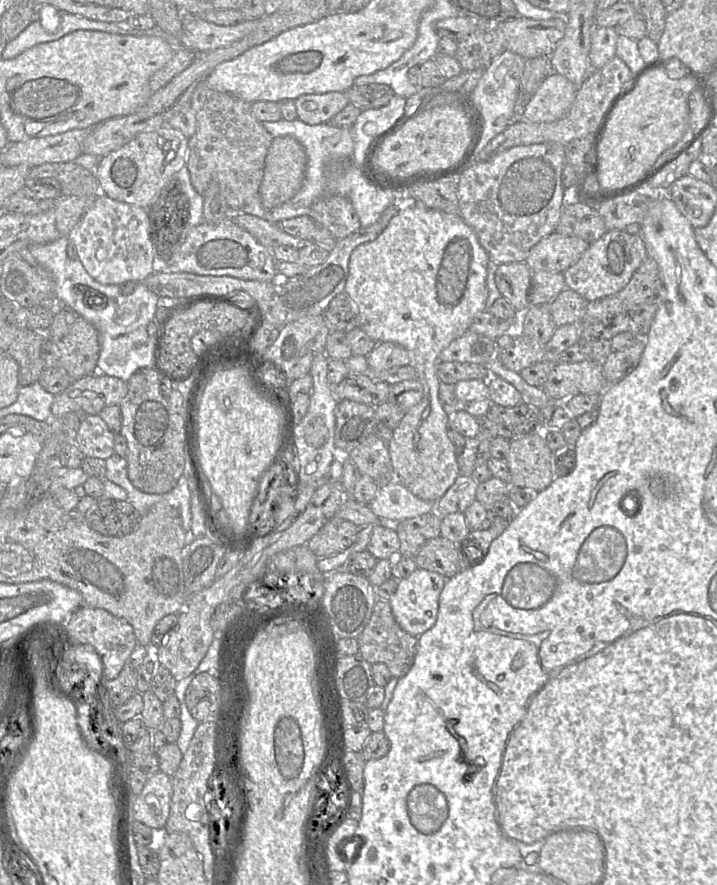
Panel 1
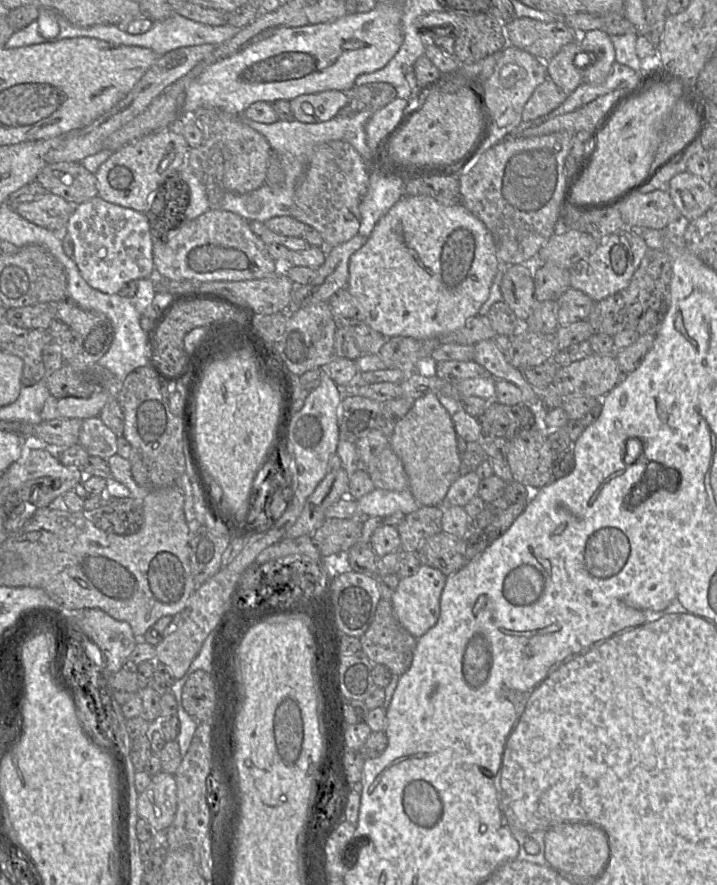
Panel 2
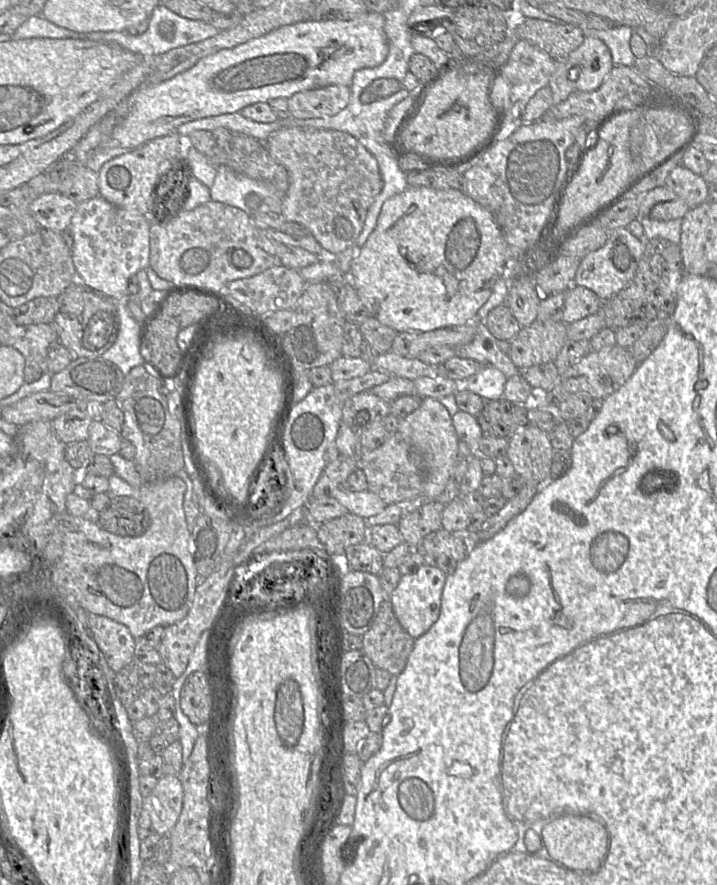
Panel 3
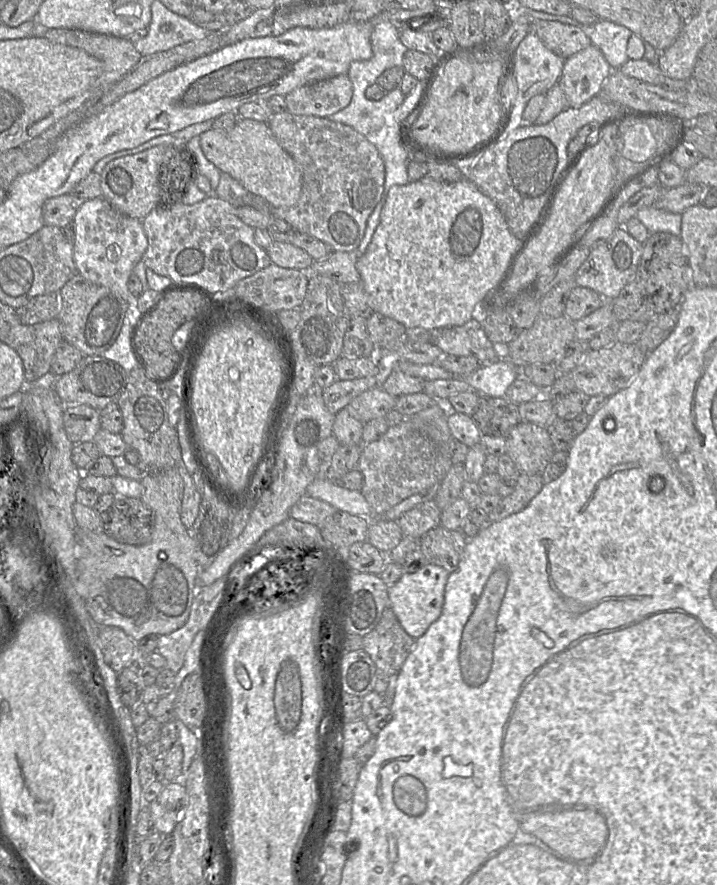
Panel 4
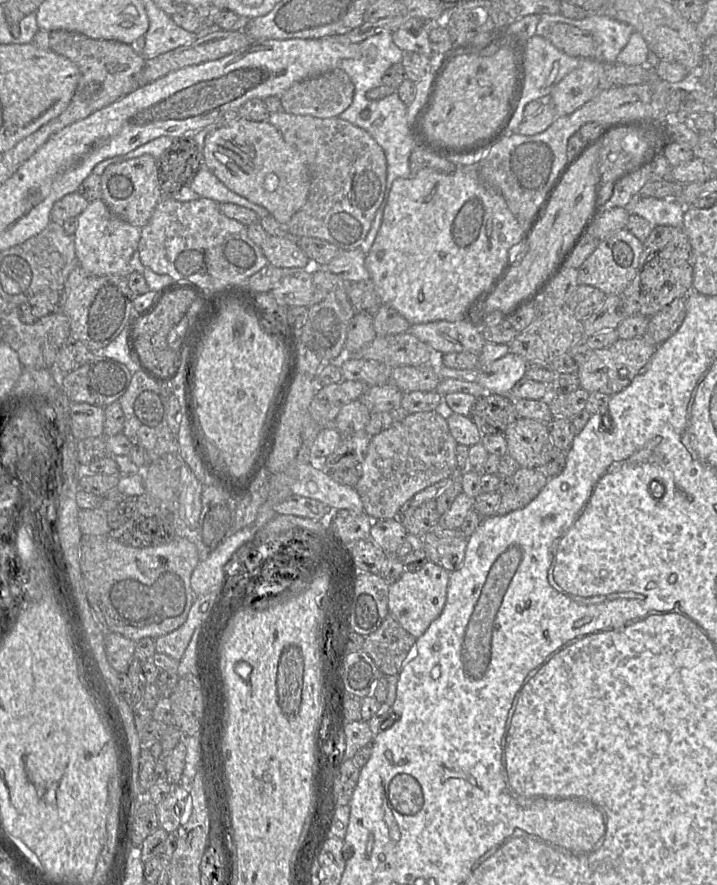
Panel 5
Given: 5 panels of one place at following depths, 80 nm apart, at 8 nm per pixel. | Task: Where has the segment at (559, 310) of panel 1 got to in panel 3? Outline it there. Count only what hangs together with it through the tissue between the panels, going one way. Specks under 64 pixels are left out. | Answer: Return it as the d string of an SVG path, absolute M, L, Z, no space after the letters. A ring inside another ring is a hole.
M573 285L565 293L562 321L571 324L601 311L603 301L590 289Z

